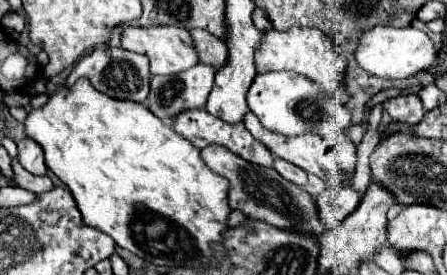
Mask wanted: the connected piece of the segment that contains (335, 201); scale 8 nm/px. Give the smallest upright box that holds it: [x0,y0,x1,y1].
[316,185,364,229]

